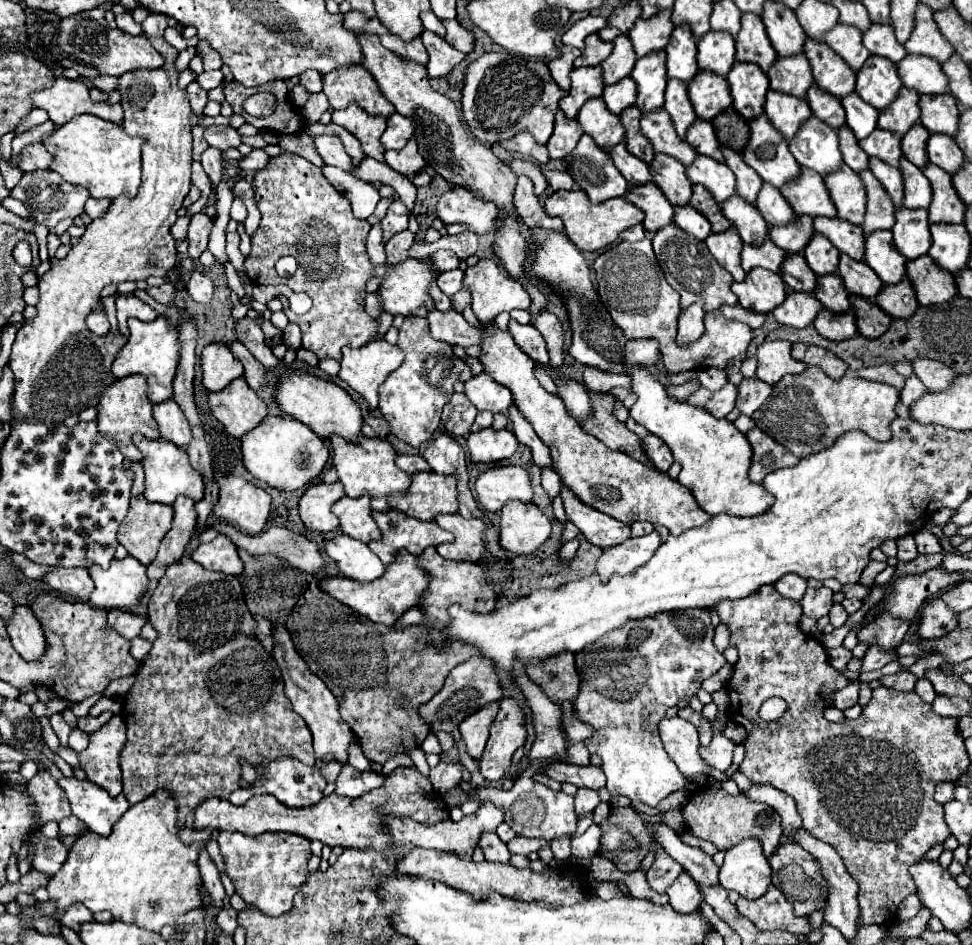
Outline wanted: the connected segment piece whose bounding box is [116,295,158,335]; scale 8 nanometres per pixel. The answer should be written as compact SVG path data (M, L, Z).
M124 295L124 297L116 299L116 315L118 315L118 329L124 335L128 335L126 321L130 317L136 317L140 321L156 321L156 317L158 317L158 313L150 305L146 305L144 301L140 301L134 295Z

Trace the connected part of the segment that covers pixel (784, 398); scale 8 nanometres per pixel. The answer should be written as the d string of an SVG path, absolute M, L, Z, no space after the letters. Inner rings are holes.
M806 367L800 375L786 375L776 385L764 407L760 407L752 419L756 427L768 433L774 441L784 445L796 457L806 457L830 447L846 431L858 429L876 441L888 441L890 423L896 417L894 405L898 403L898 391L886 383L866 381L856 375L844 375L842 379L830 379L818 367Z

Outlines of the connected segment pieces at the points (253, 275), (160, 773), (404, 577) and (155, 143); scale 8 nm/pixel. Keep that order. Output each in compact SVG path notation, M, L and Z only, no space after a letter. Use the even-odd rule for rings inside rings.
M280 153L276 157L270 157L268 165L254 175L252 187L254 187L254 199L262 213L262 219L260 219L258 229L250 237L252 253L244 261L244 271L248 279L260 285L276 285L276 269L274 269L276 261L284 255L292 255L298 261L298 271L296 271L296 277L286 279L286 285L294 293L306 293L314 301L314 305L306 315L294 315L288 307L288 299L284 295L280 295L278 299L284 305L286 317L300 325L302 347L314 351L318 359L332 357L340 361L342 347L346 345L360 347L360 345L366 345L368 341L374 341L376 319L368 317L364 307L356 303L358 293L366 287L366 281L372 277L372 271L374 271L374 265L370 263L368 253L366 253L366 237L370 231L370 223L356 219L352 215L352 207L348 199L328 183L328 179L322 175L322 169L296 153Z
M184 555L180 563L170 565L158 581L150 597L148 619L158 631L158 639L150 655L140 663L138 679L126 695L122 709L128 725L128 741L120 751L124 795L134 805L156 789L172 791L180 807L180 837L190 843L198 839L184 827L188 811L210 797L228 799L230 793L238 789L240 757L250 765L258 765L270 757L294 755L306 765L312 765L316 761L312 735L284 695L284 683L274 657L252 635L254 619L246 607L240 581L234 575L208 571Z
M404 551L396 553L396 561L390 563L386 567L384 575L378 577L376 581L358 583L354 579L344 577L344 575L320 579L320 589L326 591L330 597L348 605L350 609L368 617L370 621L382 623L386 627L392 627L402 617L404 611L408 611L410 607L416 607L416 601L420 599L420 593L426 589L426 585L428 585L428 575L416 565L416 557L408 555Z
M152 39L156 51L164 55L166 63L157 69L137 69L118 77L116 91L122 95L124 107L124 131L130 137L142 137L146 143L142 145L142 185L136 197L120 195L110 203L106 215L94 219L86 227L86 235L80 237L80 243L72 247L64 261L52 259L52 269L40 277L40 301L36 305L38 317L28 321L16 335L10 355L10 369L16 377L16 391L12 395L12 413L14 421L44 421L44 423L60 423L68 415L80 413L88 407L98 405L98 397L104 393L108 385L116 379L112 377L112 363L116 353L124 347L126 337L120 337L120 345L112 345L114 337L98 337L88 331L84 319L90 309L96 307L100 291L108 283L122 281L140 281L150 275L164 277L168 269L176 265L176 241L170 235L170 227L176 221L176 211L182 207L186 193L190 191L190 175L192 175L192 109L190 99L184 89L178 87L179 74L176 72L175 61L178 51L174 51L164 39Z

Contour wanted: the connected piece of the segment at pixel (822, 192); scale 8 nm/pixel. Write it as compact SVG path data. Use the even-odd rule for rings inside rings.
M800 167L800 175L784 185L782 195L788 199L796 215L836 217L836 207L832 205L828 189L814 169Z

